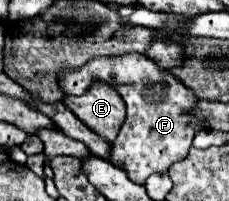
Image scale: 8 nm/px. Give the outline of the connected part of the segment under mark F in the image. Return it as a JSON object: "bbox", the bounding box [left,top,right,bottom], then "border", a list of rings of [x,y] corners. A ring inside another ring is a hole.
{"bbox":[61,54,195,184],"border":[[[121,54],[121,56],[103,56],[93,58],[85,66],[75,72],[67,72],[61,76],[61,88],[67,96],[81,96],[87,92],[93,80],[103,80],[111,84],[127,104],[127,118],[123,122],[121,134],[113,144],[111,162],[121,166],[127,176],[145,184],[147,176],[163,174],[171,164],[183,160],[191,148],[195,128],[189,124],[187,108],[195,104],[193,92],[183,86],[181,80],[175,80],[169,72],[157,68],[153,60],[143,54]]]}

